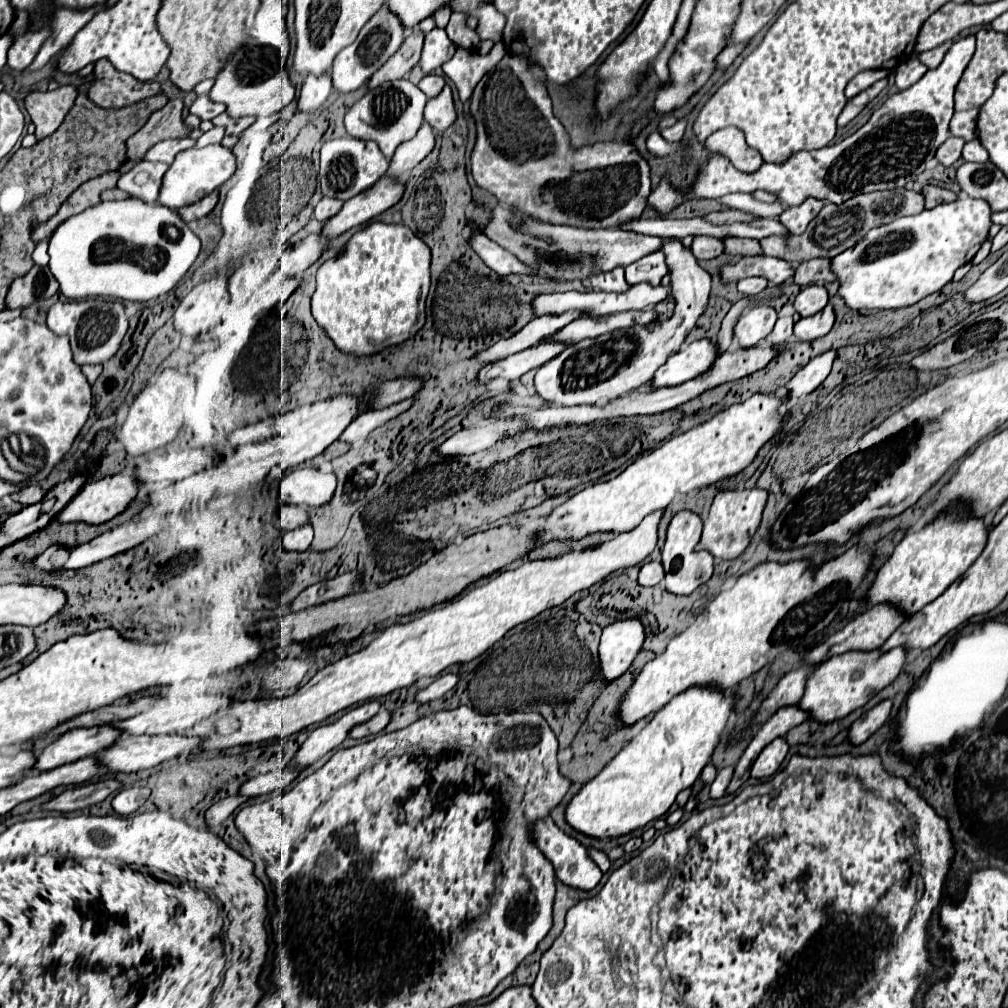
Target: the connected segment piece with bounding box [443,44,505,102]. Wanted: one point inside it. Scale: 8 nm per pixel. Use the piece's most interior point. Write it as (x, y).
(467, 67)

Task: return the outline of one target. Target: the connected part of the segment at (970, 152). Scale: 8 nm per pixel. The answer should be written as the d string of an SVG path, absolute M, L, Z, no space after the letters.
M977 138L965 144L965 148L963 148L963 158L965 158L965 160L971 160L971 162L985 162L985 160L989 160L987 150L979 144Z

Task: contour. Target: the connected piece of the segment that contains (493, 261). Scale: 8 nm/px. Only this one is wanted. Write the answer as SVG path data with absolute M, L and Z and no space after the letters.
M479 232L479 236L471 236L471 248L481 256L481 260L491 270L495 270L501 276L507 276L507 274L527 274L529 272L525 264L521 264L511 252L507 252L499 244L491 242L483 232Z

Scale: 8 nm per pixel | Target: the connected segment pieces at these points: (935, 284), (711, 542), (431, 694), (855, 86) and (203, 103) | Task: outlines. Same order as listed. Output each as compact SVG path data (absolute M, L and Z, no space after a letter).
M969 196L873 228L853 248L831 258L831 270L841 284L839 296L853 310L911 306L941 290L959 266L971 262L981 244L989 238L989 230L991 206L985 200L973 200Z
M743 488L743 490L723 490L715 496L711 512L705 520L703 536L701 536L701 548L709 550L717 560L733 560L741 556L755 532L759 530L763 510L767 504L769 492L761 488Z
M445 674L441 678L437 678L433 684L429 684L425 690L421 690L417 694L419 702L431 702L435 698L441 698L445 692L449 692L455 684L459 682L459 674Z
M869 70L869 72L859 72L859 74L847 84L845 96L847 96L847 98L857 96L859 92L863 92L863 90L869 88L873 82L881 80L881 76L887 76L887 74L889 74L887 70Z
M207 94L199 96L199 98L191 104L191 108L189 108L189 112L191 112L191 114L201 116L201 120L213 120L213 118L215 118L215 116L219 116L223 110L225 110L225 104L211 102Z

